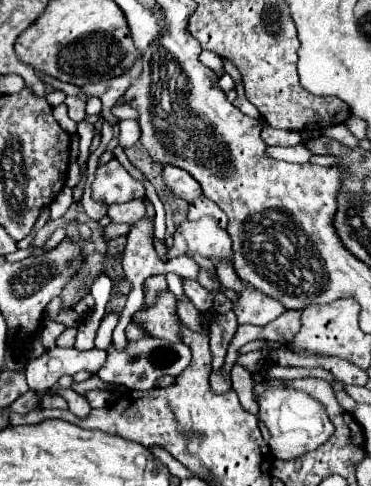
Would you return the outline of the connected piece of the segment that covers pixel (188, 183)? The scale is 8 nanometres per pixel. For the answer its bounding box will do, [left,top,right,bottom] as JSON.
[163,165,203,203]

